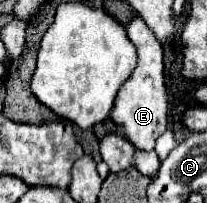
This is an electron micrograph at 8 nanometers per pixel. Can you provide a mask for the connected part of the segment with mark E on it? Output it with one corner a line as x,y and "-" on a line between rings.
136,16
128,26
126,26
128,38
136,46
138,52
138,64
128,76
126,84
120,86
120,92
116,94
114,108
110,112
110,120
118,126
124,128
124,138
132,142
138,150
154,150
156,138
166,130
168,124
168,88
164,82
164,62
162,62
162,46
154,32
144,26
144,20

